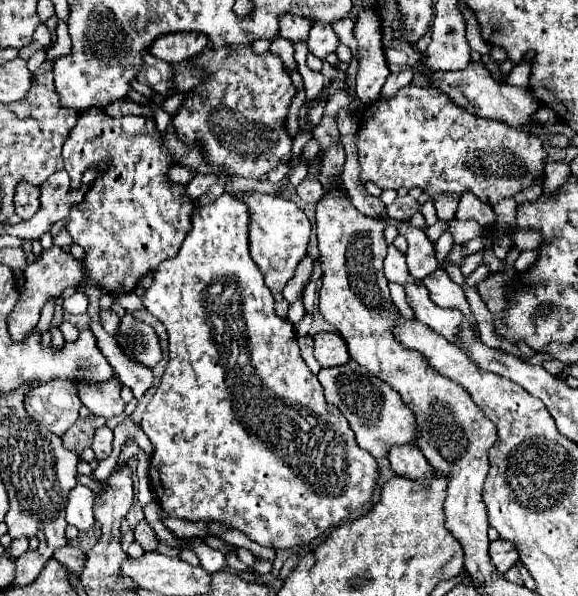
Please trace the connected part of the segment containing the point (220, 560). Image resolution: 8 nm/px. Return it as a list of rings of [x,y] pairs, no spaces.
[[[192,538],[192,540],[188,540],[188,542],[190,542],[190,548],[196,552],[196,556],[200,558],[200,564],[202,564],[202,568],[204,568],[206,572],[214,574],[214,572],[226,568],[226,556],[224,556],[222,552],[218,552],[218,550],[214,550],[214,548],[210,548],[210,546],[206,546],[202,538]]]

